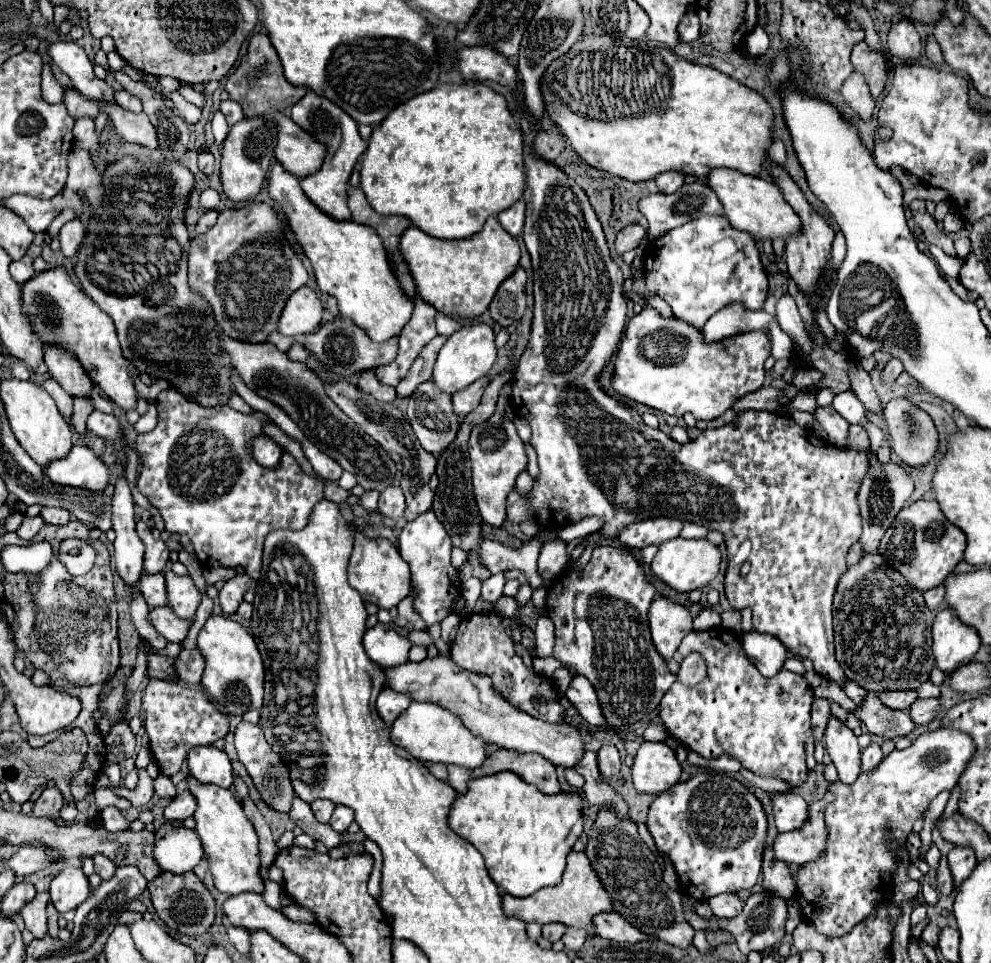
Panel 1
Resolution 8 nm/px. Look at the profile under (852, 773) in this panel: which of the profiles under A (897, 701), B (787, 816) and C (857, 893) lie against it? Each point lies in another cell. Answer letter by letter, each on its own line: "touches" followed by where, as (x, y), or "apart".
A: apart
B: apart
C: touches (851, 782)

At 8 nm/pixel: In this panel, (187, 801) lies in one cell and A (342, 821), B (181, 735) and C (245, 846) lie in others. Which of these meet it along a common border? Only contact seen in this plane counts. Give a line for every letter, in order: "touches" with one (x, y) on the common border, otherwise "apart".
A: apart
B: apart
C: touches (194, 801)

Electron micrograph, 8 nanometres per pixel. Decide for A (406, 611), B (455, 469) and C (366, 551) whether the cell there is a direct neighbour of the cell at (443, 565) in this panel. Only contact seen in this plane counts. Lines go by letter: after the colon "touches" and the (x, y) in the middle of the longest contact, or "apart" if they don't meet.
A: touches (415, 612)
B: touches (443, 525)
C: touches (408, 567)

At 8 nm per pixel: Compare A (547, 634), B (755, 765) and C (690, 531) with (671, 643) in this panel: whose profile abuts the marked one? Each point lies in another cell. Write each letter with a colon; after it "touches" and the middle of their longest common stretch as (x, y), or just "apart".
A: apart
B: touches (679, 644)
C: apart

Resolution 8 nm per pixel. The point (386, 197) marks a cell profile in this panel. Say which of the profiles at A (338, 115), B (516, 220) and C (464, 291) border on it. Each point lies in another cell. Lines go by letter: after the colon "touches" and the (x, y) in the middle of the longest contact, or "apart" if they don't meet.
A: touches (363, 152)
B: touches (509, 206)
C: touches (455, 238)

